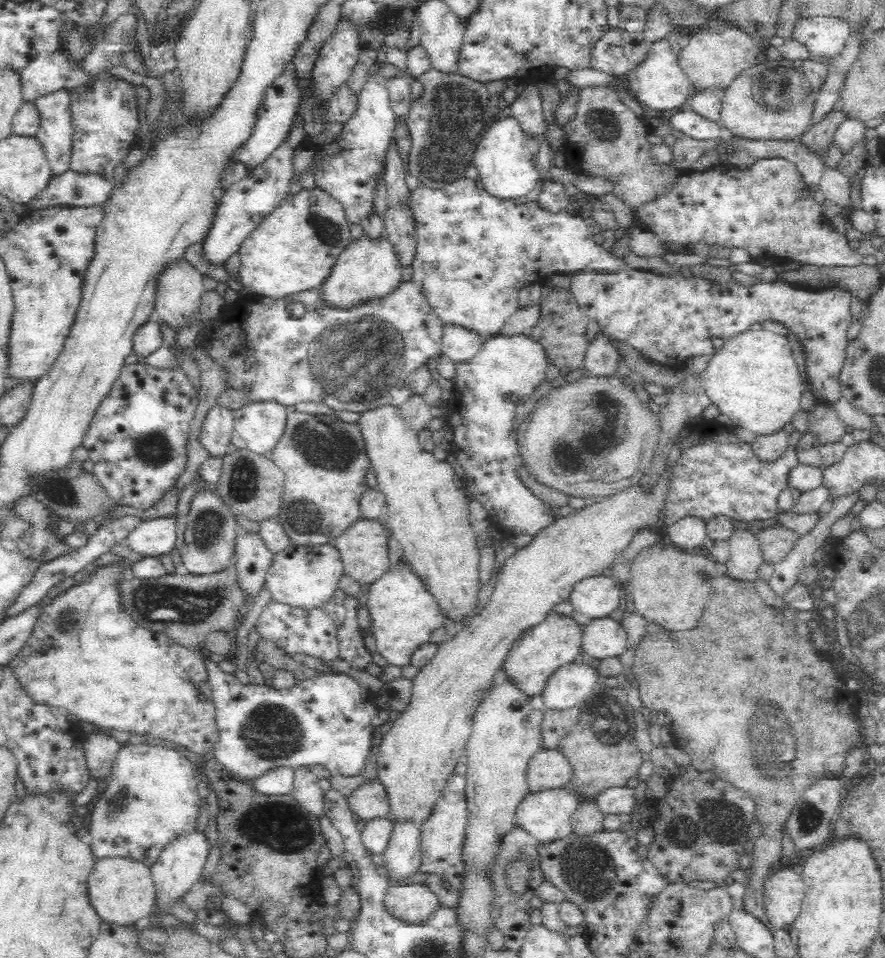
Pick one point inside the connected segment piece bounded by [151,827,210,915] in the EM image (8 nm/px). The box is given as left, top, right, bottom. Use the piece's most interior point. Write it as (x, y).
(180, 863)

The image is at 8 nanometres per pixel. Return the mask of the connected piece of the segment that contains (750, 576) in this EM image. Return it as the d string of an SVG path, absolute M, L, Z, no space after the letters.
M733 530L729 536L730 560L726 562L727 575L744 581L756 580L758 568L763 564L762 550L755 530Z

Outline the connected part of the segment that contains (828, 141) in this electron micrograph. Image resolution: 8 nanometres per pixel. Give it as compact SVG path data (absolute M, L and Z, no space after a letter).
M839 106L834 108L832 112L828 112L823 122L814 124L810 130L803 133L799 137L799 142L803 143L810 150L827 156L828 147L834 142L836 130L845 122L847 114L842 111Z

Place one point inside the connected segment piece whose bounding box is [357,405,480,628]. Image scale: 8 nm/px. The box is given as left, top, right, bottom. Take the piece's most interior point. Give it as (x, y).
(428, 516)

